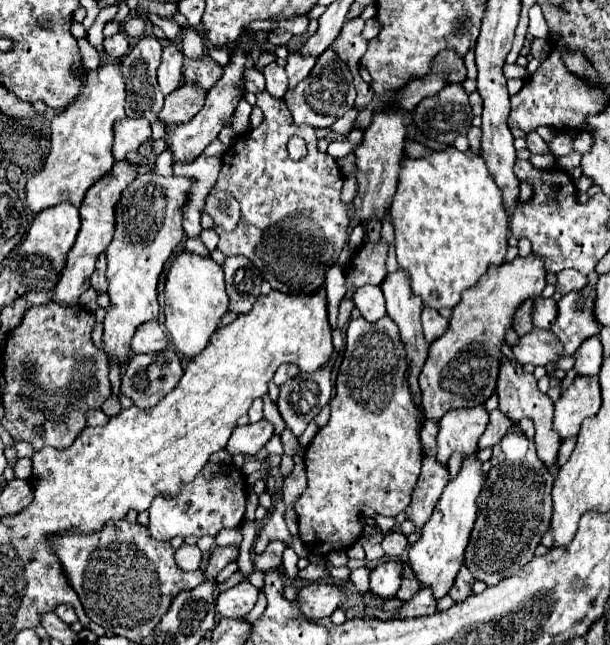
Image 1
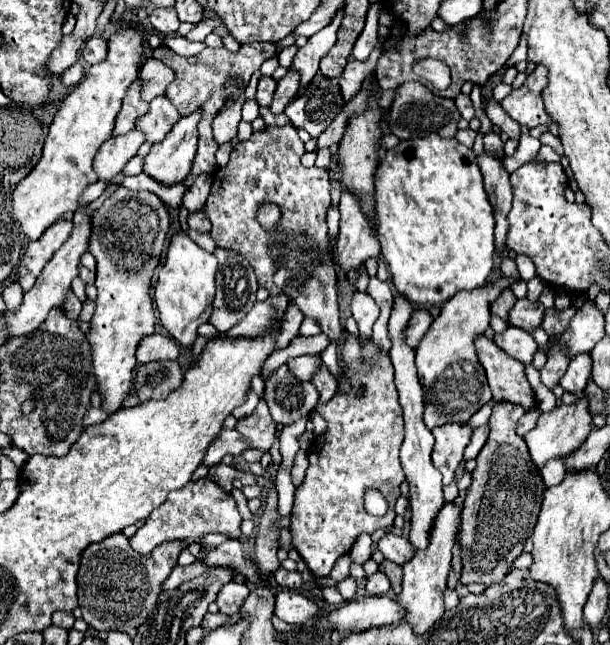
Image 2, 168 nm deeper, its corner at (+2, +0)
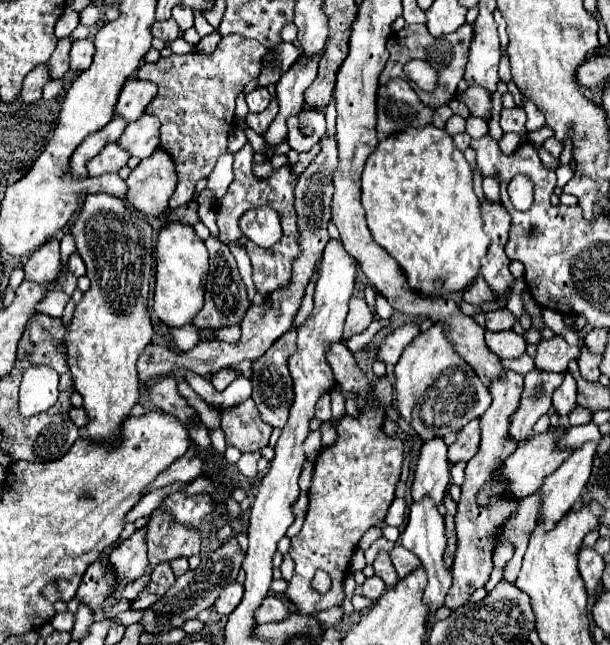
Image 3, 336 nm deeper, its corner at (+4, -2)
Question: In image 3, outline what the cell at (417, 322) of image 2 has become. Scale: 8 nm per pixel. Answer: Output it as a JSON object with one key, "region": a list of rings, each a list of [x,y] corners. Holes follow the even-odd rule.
{"region":[[[404,324],[400,328],[396,328],[394,332],[390,332],[384,338],[382,346],[374,352],[374,360],[384,362],[386,366],[394,366],[400,360],[404,348],[414,340],[414,336],[418,332],[420,332],[420,328],[416,324]]]}

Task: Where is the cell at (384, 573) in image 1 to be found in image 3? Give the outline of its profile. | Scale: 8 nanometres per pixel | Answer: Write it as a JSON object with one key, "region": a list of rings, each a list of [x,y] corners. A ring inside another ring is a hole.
{"region":[[[372,576],[372,578],[368,578],[368,580],[362,584],[362,592],[364,592],[364,596],[370,598],[370,600],[378,600],[378,598],[384,594],[384,590],[386,590],[386,584],[384,584],[378,576]]]}

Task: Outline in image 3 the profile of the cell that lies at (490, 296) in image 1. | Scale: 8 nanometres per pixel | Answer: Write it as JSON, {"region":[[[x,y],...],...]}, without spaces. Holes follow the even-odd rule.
{"region":[[[434,324],[430,330],[420,332],[402,352],[402,358],[394,366],[394,402],[398,414],[412,426],[412,430],[420,436],[422,442],[428,442],[432,438],[442,438],[450,432],[458,432],[464,424],[468,424],[474,418],[480,418],[484,410],[490,406],[490,392],[480,382],[480,378],[474,374],[474,370],[454,352],[450,340],[444,334],[444,328],[440,324]]]}

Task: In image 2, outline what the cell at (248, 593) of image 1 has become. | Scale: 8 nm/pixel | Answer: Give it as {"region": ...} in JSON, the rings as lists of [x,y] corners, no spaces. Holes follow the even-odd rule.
{"region":[[[228,582],[216,598],[216,604],[220,608],[222,614],[238,614],[238,610],[242,608],[242,602],[248,598],[250,590],[246,588],[246,584],[240,582]]]}

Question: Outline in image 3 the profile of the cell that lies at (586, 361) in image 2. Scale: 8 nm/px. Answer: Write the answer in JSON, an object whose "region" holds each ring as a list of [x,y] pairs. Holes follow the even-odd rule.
{"region":[[[568,372],[564,374],[564,382],[552,396],[552,406],[558,416],[568,416],[576,408],[576,382]]]}

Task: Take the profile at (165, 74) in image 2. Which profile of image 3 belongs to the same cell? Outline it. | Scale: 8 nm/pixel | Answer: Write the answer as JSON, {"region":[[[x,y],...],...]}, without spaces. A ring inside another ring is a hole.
{"region":[[[136,78],[126,80],[124,90],[120,92],[120,100],[116,102],[116,116],[122,116],[126,122],[138,120],[148,102],[156,96],[156,86],[152,82],[142,82]]]}

